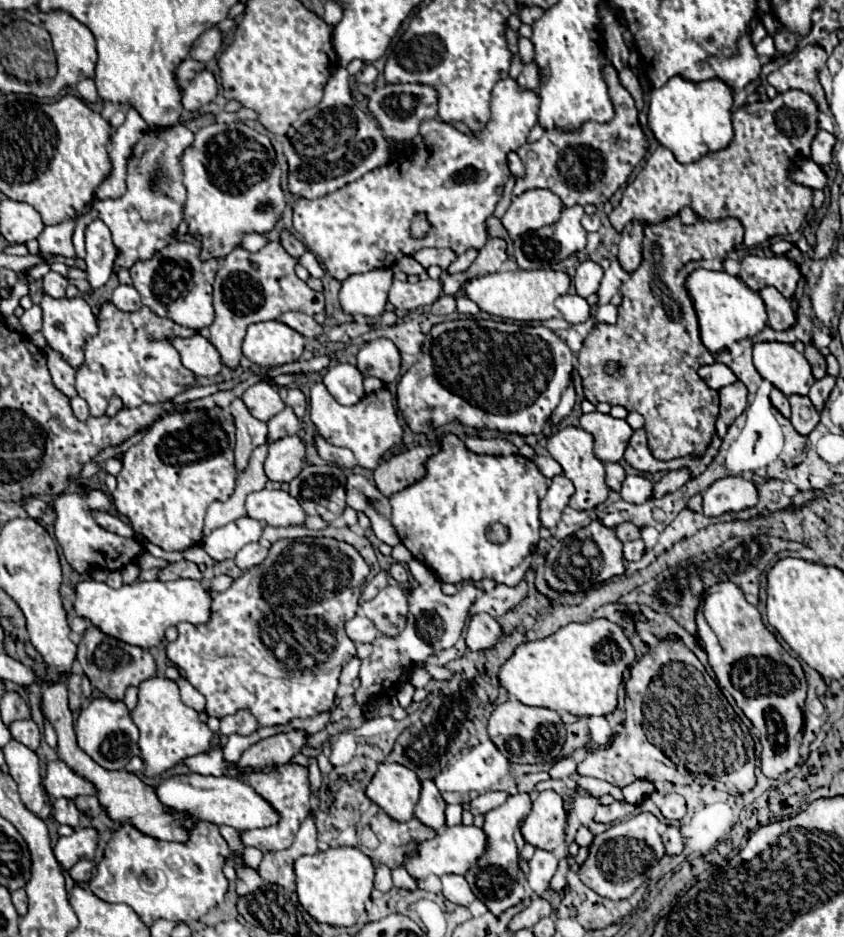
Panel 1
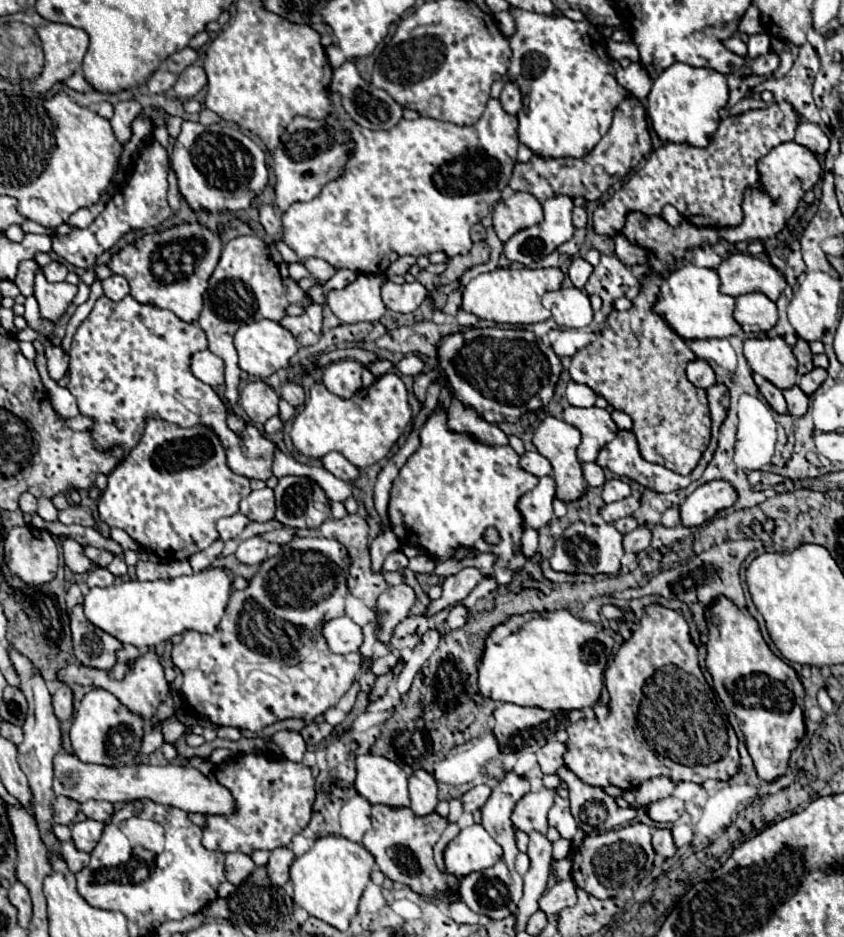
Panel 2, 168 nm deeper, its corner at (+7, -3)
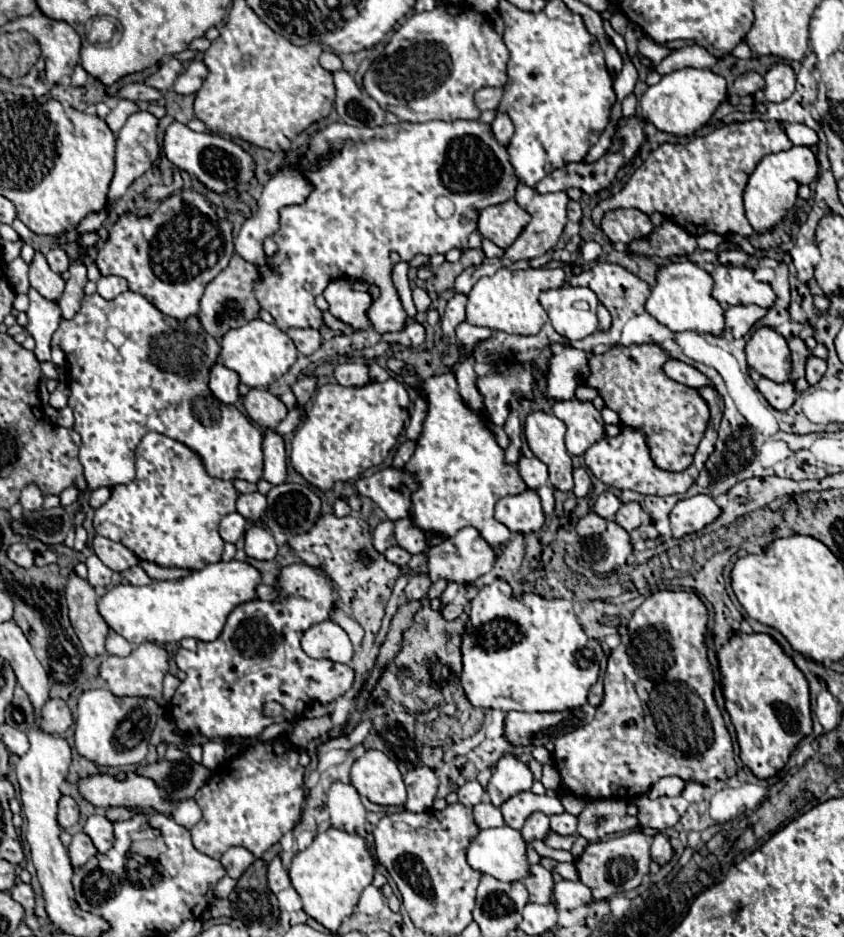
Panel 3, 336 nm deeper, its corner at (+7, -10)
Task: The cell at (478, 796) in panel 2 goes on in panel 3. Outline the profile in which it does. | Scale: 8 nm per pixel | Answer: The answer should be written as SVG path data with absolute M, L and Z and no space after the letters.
M467 781L465 785L461 785L457 789L459 795L459 803L467 805L467 807L475 807L475 803L479 803L483 799L483 787L479 785L479 781Z

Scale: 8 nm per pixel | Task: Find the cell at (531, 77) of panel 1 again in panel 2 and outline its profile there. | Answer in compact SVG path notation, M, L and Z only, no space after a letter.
M507 82L501 96L499 96L503 108L509 112L509 114L517 114L519 108L521 108L521 92L519 92L519 86L515 82Z

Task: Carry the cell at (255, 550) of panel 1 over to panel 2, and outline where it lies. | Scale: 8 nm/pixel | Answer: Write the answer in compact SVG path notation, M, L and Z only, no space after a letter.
M261 536L247 538L247 540L243 540L243 542L239 544L235 556L237 556L237 560L243 562L243 564L257 566L257 564L261 564L261 562L267 558L267 542L265 542Z

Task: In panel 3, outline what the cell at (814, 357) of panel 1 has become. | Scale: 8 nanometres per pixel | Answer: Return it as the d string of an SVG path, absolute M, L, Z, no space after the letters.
M791 337L789 339L789 349L791 349L791 361L793 361L793 369L791 369L791 377L799 379L805 377L805 361L811 355L811 351L807 349L807 345L803 343L803 339L799 337Z

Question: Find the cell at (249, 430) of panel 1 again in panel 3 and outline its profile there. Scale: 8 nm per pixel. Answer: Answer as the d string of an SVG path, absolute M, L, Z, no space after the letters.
M233 255L229 265L205 287L205 293L201 297L201 311L199 319L207 333L215 335L215 339L221 339L229 329L241 327L243 323L249 323L257 317L257 311L261 309L259 303L255 303L253 297L253 285L257 279L257 269L253 263L247 263L245 259L239 259L239 255Z

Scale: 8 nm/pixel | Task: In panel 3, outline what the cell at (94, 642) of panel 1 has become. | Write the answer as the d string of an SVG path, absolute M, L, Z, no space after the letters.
M75 571L67 577L65 599L69 607L71 625L89 657L105 653L107 623L97 611L97 595L87 579L79 577Z

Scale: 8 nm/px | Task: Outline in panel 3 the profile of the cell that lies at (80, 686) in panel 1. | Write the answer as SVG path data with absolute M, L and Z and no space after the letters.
M49 699L43 705L41 717L39 717L41 731L49 735L63 735L71 727L71 723L73 723L71 711L61 699Z

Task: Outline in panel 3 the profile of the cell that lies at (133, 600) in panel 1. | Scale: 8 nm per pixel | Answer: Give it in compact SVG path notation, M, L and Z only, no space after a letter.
M221 561L221 563L213 563L203 567L201 571L191 571L187 577L175 579L175 581L153 581L149 585L143 587L135 587L135 585L115 585L113 589L109 589L105 593L105 597L99 599L99 613L103 615L105 623L115 629L117 633L121 633L121 637L125 637L129 643L139 645L147 639L155 639L157 643L177 643L185 637L195 637L201 641L215 641L219 637L219 633L225 627L225 619L227 615L241 603L257 599L257 585L261 583L261 573L245 563L245 561Z

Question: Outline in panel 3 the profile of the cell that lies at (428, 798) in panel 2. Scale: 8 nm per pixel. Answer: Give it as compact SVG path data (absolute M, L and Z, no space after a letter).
M417 767L405 775L405 787L407 787L407 811L427 811L431 809L435 795L437 795L439 779L433 769L429 767Z

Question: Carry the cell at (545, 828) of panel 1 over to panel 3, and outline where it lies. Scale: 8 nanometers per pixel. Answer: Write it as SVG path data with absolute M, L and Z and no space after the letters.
M521 791L521 793L513 795L499 809L503 813L505 825L513 827L513 829L521 829L525 819L527 819L527 815L531 815L531 811L543 811L547 815L565 811L557 795L553 795L553 797L549 797L549 795L535 795L531 791Z

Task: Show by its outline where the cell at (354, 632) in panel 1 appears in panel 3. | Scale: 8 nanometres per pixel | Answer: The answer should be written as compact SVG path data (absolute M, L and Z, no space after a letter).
M323 621L309 627L303 633L301 647L313 659L331 659L337 663L349 663L353 657L353 645L347 633L331 621Z

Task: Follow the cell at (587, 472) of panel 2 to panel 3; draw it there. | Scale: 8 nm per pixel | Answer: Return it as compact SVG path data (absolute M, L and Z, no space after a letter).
M575 469L575 471L573 471L573 479L575 479L573 493L575 493L577 497L585 497L585 495L589 493L589 489L591 489L591 479L589 479L587 471L585 471L585 469Z

